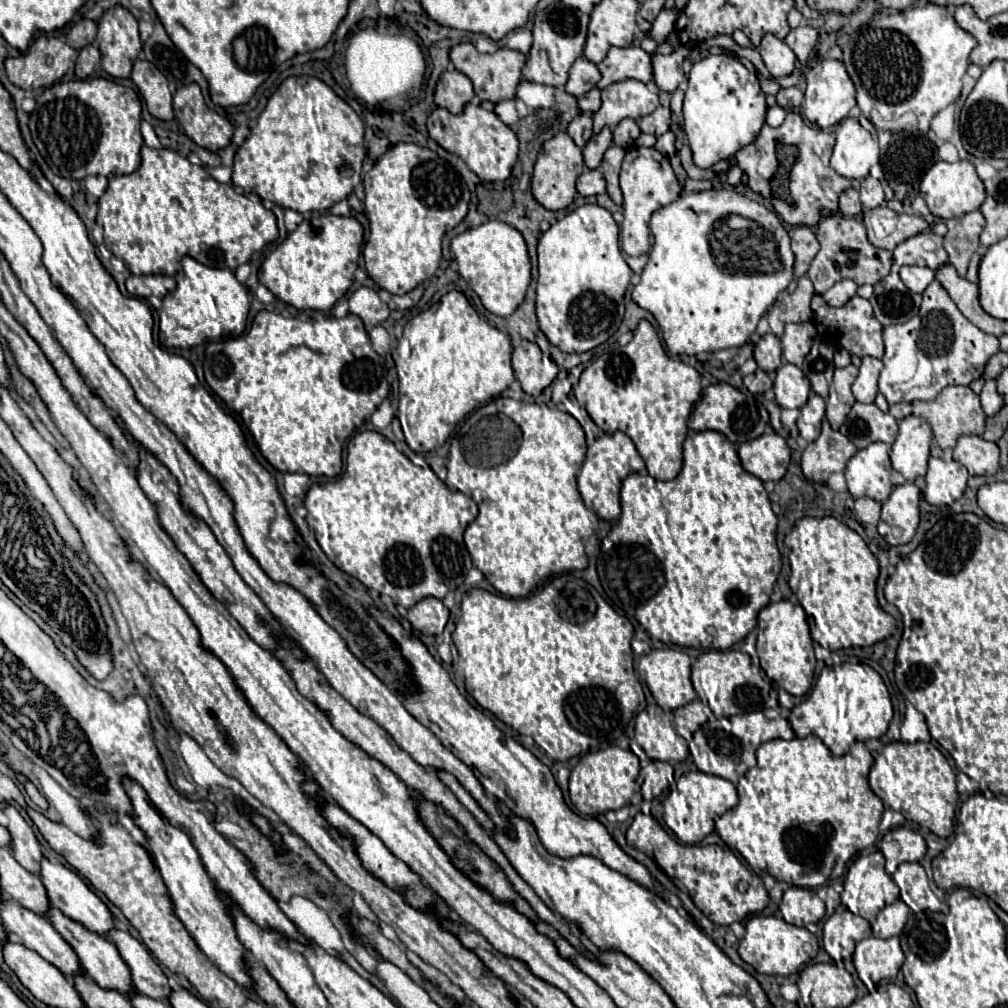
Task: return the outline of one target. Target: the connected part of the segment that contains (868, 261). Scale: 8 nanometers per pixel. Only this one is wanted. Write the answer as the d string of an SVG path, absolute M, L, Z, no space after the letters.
M833 214L819 222L815 234L817 234L821 248L811 262L807 276L813 282L813 288L817 294L823 294L841 278L851 278L853 282L857 282L861 286L861 284L877 284L881 278L885 278L885 274L891 272L891 266L893 266L891 252L875 248L867 240L865 226L861 220Z

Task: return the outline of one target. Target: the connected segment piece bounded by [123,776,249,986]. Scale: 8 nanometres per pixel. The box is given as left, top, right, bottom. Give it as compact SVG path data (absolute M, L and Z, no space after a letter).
M123 776L123 786L125 786L125 792L133 806L133 822L145 834L145 838L151 846L155 866L167 886L167 894L173 902L175 916L183 922L183 926L189 930L189 934L193 936L197 946L205 952L205 956L221 972L231 976L237 984L249 986L249 974L245 974L245 966L241 966L241 958L245 958L245 948L235 936L233 920L227 912L227 902L217 896L217 886L213 884L205 866L201 864L201 858L199 858L195 846L191 844L189 836L183 830L171 826L159 814L159 810L149 802L149 798L139 782L135 782L129 776Z

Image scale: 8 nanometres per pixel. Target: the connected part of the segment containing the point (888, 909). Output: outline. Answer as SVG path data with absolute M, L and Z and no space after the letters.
M895 900L893 904L885 906L877 914L877 920L873 922L873 936L877 936L877 938L899 936L907 922L907 916L909 916L907 904L903 900Z

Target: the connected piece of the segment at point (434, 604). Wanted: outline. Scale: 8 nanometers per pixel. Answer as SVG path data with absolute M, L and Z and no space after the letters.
M423 598L413 608L409 608L407 620L411 622L413 630L421 636L439 636L449 620L450 612L441 600L437 598Z

